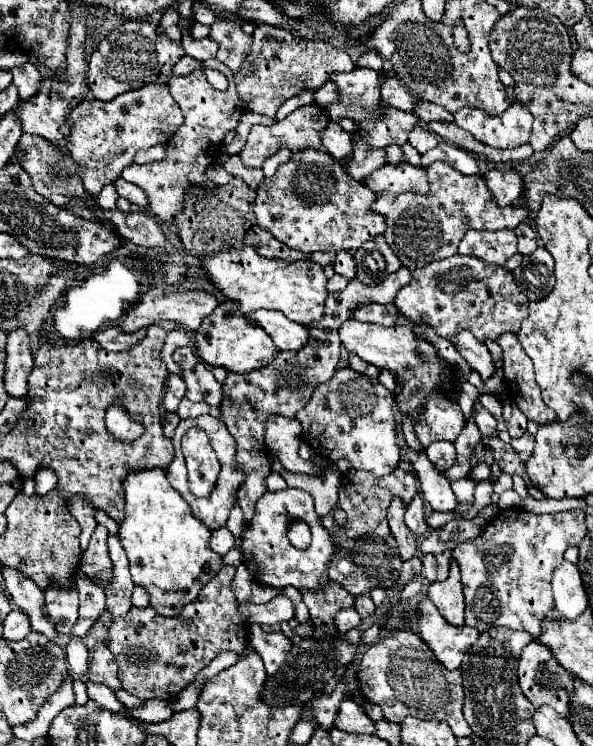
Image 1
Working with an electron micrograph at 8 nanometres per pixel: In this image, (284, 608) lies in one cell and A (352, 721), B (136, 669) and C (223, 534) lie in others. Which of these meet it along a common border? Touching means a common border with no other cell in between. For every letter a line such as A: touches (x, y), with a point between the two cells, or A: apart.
A: apart
B: touches (241, 615)
C: apart

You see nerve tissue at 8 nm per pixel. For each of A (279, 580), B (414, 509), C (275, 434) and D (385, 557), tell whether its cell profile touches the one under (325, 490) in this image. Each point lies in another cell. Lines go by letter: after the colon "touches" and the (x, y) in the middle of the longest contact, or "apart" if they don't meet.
A: touches (311, 497)
B: apart
C: touches (298, 472)
D: touches (338, 490)

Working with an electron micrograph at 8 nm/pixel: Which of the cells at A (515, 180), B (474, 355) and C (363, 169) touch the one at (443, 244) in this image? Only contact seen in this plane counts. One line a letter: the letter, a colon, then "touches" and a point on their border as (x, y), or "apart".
A: touches (492, 195)
B: apart
C: apart

